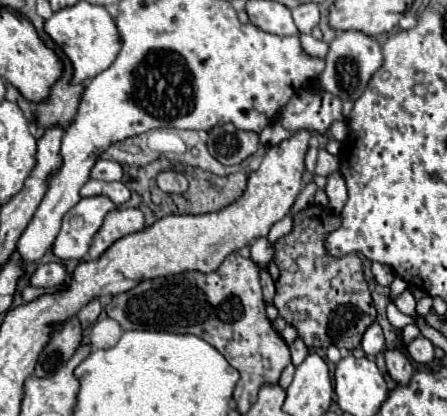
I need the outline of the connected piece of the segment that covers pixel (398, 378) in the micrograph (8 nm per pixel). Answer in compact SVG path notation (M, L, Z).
M386 350L384 352L386 356L386 370L390 374L390 378L400 384L400 386L406 386L414 374L414 368L410 364L410 358L400 352L400 350Z

